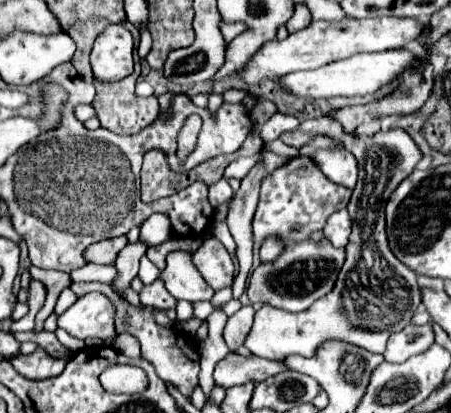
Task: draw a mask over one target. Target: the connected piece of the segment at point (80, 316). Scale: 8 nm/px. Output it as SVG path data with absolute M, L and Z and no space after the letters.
M87 293L59 315L57 325L79 339L109 339L115 329L115 307L103 293Z

